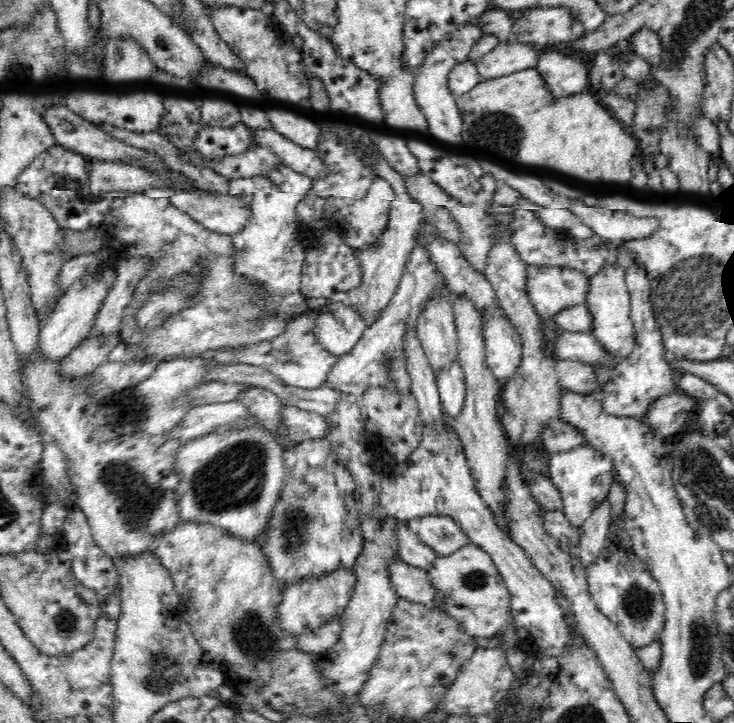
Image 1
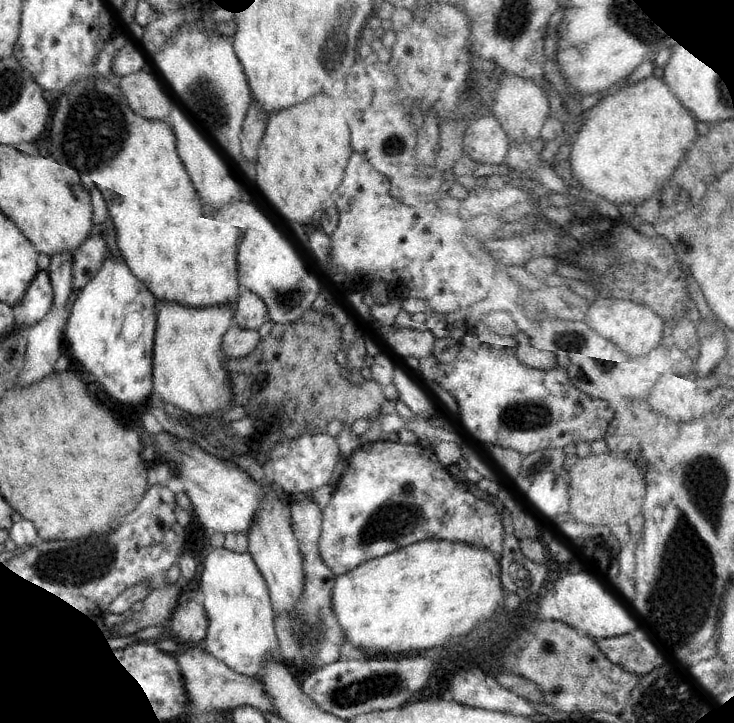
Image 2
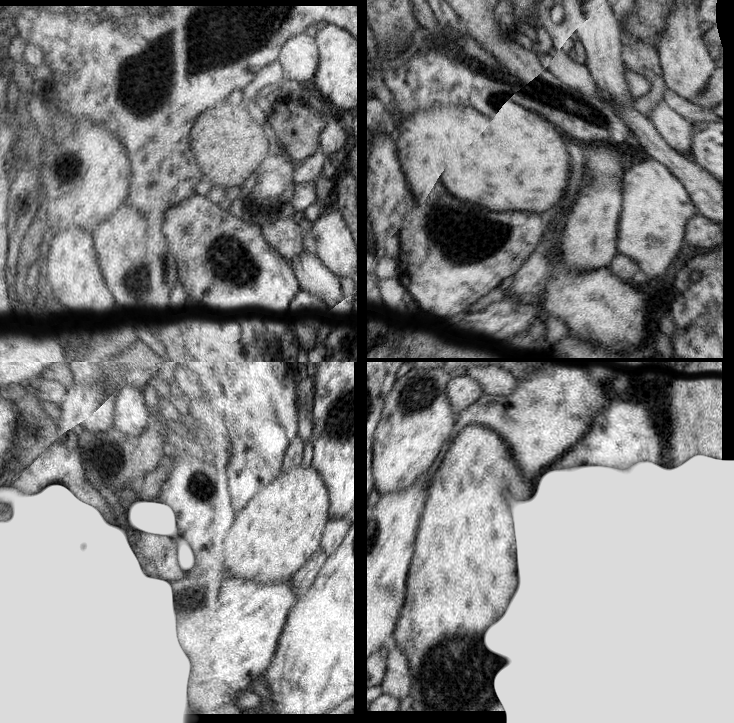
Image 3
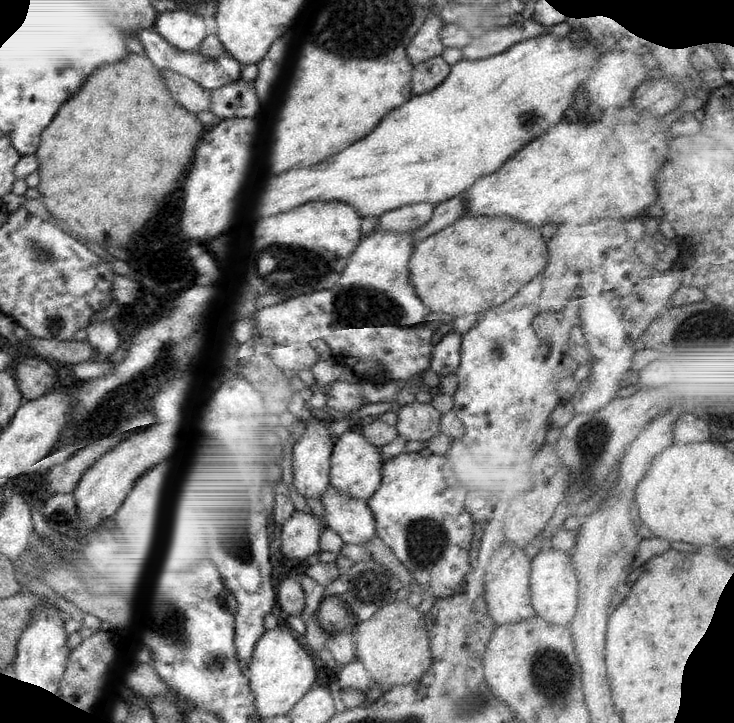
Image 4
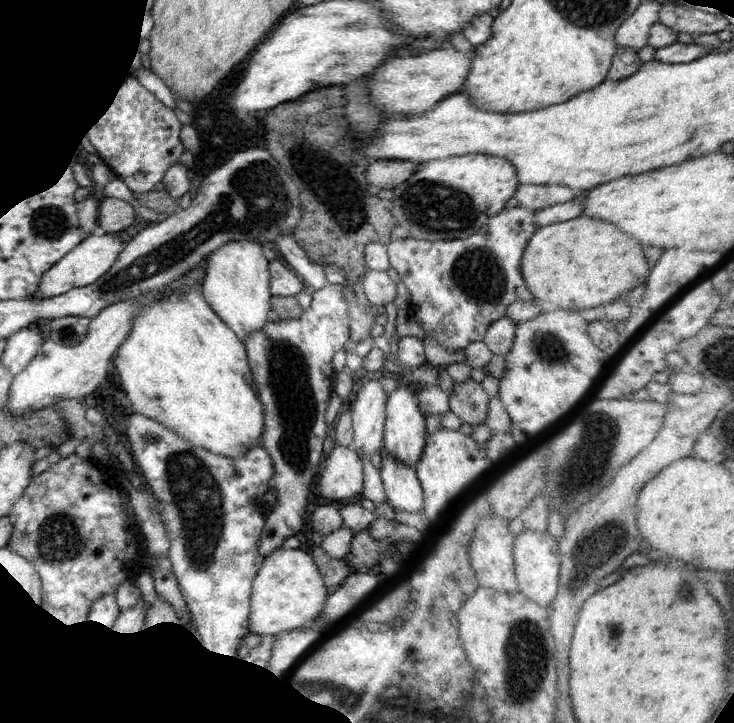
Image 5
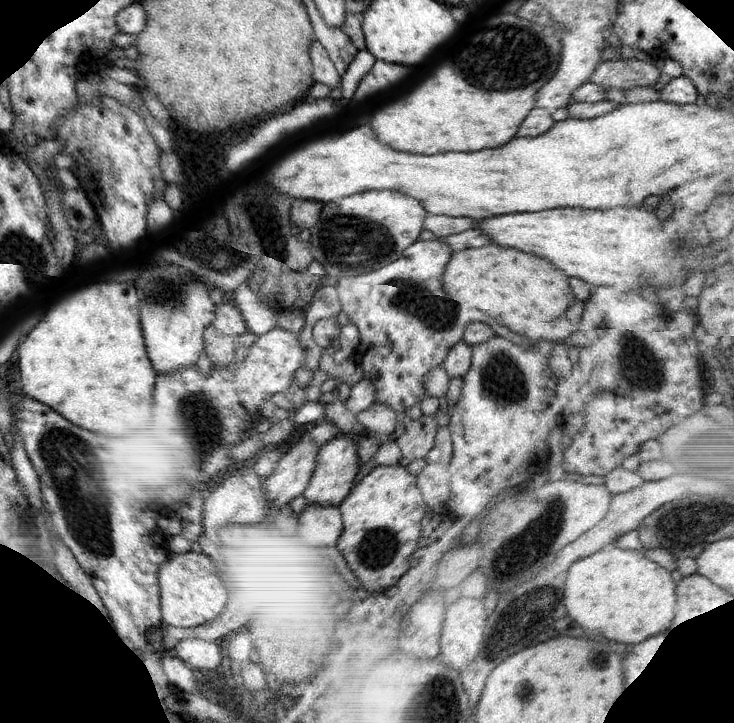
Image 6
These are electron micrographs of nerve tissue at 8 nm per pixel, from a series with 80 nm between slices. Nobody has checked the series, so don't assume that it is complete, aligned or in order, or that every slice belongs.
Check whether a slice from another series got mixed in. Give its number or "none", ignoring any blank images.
1

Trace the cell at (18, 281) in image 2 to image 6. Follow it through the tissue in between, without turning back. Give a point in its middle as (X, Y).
(408, 23)

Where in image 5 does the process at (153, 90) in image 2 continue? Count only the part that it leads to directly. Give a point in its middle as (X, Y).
(630, 32)

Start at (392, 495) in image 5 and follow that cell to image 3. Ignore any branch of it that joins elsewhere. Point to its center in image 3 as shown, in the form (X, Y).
(314, 275)

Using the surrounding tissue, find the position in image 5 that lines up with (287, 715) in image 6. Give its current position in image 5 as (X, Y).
(386, 662)

